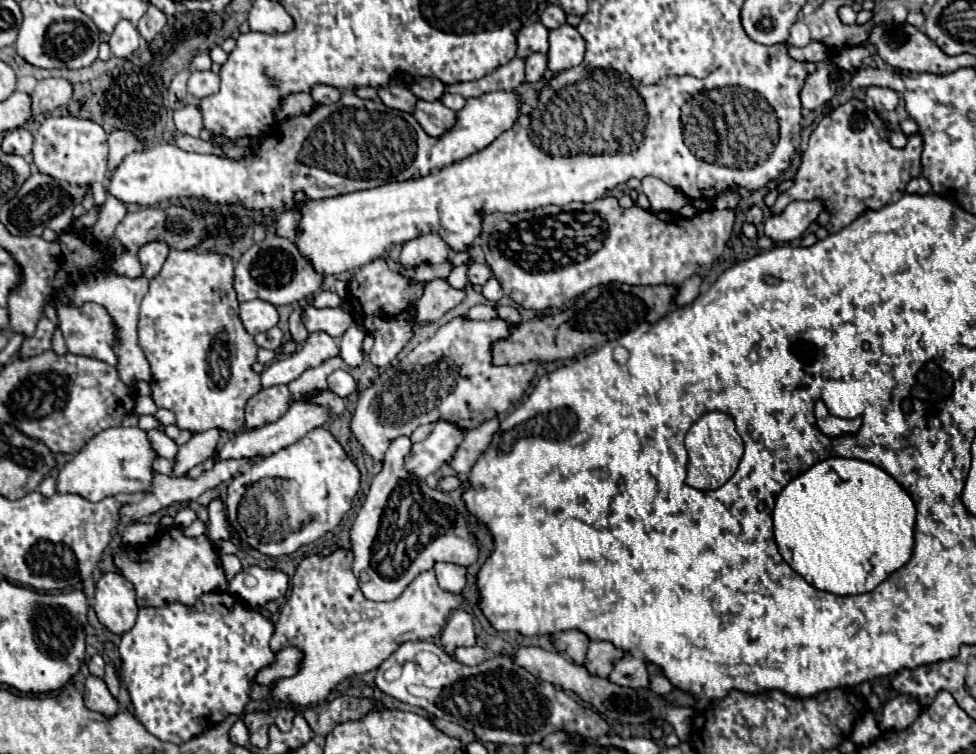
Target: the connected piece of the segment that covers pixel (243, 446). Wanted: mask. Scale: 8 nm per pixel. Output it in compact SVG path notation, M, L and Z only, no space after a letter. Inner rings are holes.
M293 402L291 408L287 410L285 416L281 416L277 422L267 424L263 428L255 428L255 430L245 430L235 434L231 440L227 440L227 444L217 452L219 460L227 460L227 458L259 458L263 454L275 454L281 448L287 448L291 444L295 444L299 438L303 438L307 432L315 430L317 426L323 426L329 422L329 410L327 406L315 406L315 402Z

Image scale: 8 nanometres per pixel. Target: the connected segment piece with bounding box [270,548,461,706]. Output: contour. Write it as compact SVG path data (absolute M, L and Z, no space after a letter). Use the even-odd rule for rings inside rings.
M339 548L333 554L313 554L301 560L291 578L291 596L281 608L270 639L273 652L297 646L305 658L301 670L273 684L273 696L293 706L309 706L329 696L331 688L353 674L379 668L403 642L429 640L441 634L451 610L461 606L461 598L439 588L433 570L419 574L399 598L391 602L367 600L353 570L353 554Z

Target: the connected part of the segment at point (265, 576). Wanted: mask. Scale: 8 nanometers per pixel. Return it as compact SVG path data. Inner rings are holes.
M251 566L241 570L231 582L229 592L243 598L251 608L263 606L271 600L285 596L289 588L289 578L281 570L263 570L259 566Z

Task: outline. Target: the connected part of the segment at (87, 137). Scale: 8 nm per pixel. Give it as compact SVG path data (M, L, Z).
M51 116L41 122L35 130L33 140L33 162L41 174L57 180L65 180L75 186L87 186L93 190L95 204L107 200L105 194L105 172L107 172L107 134L103 126L91 120L75 116Z

